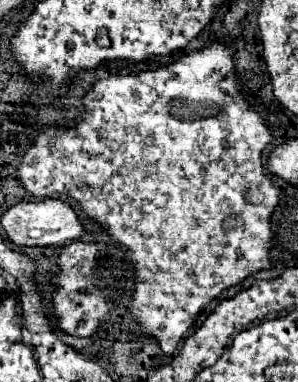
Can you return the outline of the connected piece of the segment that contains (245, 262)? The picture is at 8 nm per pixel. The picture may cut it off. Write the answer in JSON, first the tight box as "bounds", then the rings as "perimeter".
{"bounds":[18,44,280,354],"perimeter":[[[210,44],[208,48],[188,54],[170,66],[152,70],[152,72],[140,72],[136,76],[110,76],[104,80],[98,80],[94,84],[94,90],[84,96],[84,108],[86,114],[82,114],[80,120],[72,122],[66,128],[58,130],[48,130],[36,136],[32,148],[24,154],[22,164],[18,166],[18,180],[22,186],[28,190],[28,194],[36,198],[76,198],[84,212],[98,220],[102,226],[108,228],[112,238],[120,242],[125,249],[132,252],[132,262],[136,266],[136,288],[134,288],[134,298],[130,302],[130,310],[136,316],[136,324],[142,328],[136,328],[136,324],[130,324],[132,332],[140,332],[144,336],[152,336],[158,340],[160,348],[164,354],[172,354],[176,344],[182,340],[186,330],[196,322],[198,314],[216,298],[220,296],[222,290],[242,282],[246,276],[270,268],[270,242],[272,242],[272,230],[270,230],[270,214],[274,206],[278,204],[278,194],[280,188],[276,182],[272,182],[264,174],[264,164],[262,164],[262,150],[266,144],[272,142],[272,134],[262,122],[262,118],[250,110],[250,106],[244,102],[240,94],[240,82],[234,76],[234,62],[232,62],[232,50],[228,50],[222,44]]]}

